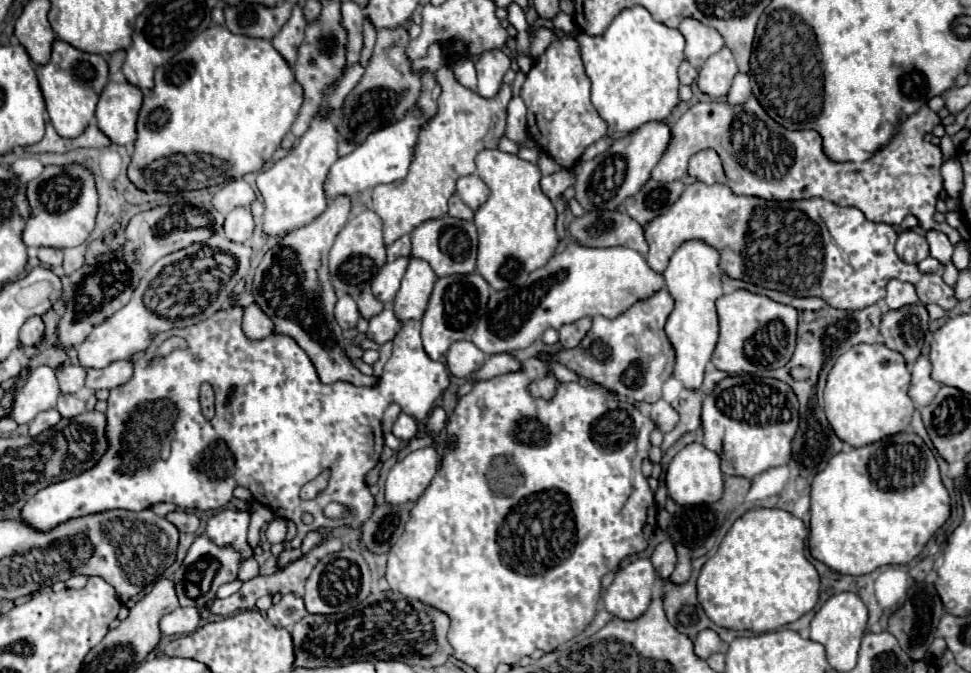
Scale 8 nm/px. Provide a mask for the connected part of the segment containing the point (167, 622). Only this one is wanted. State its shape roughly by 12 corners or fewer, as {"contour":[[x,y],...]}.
{"contour":[[195,606],[165,614],[159,626],[167,636],[197,630],[201,620]]}

